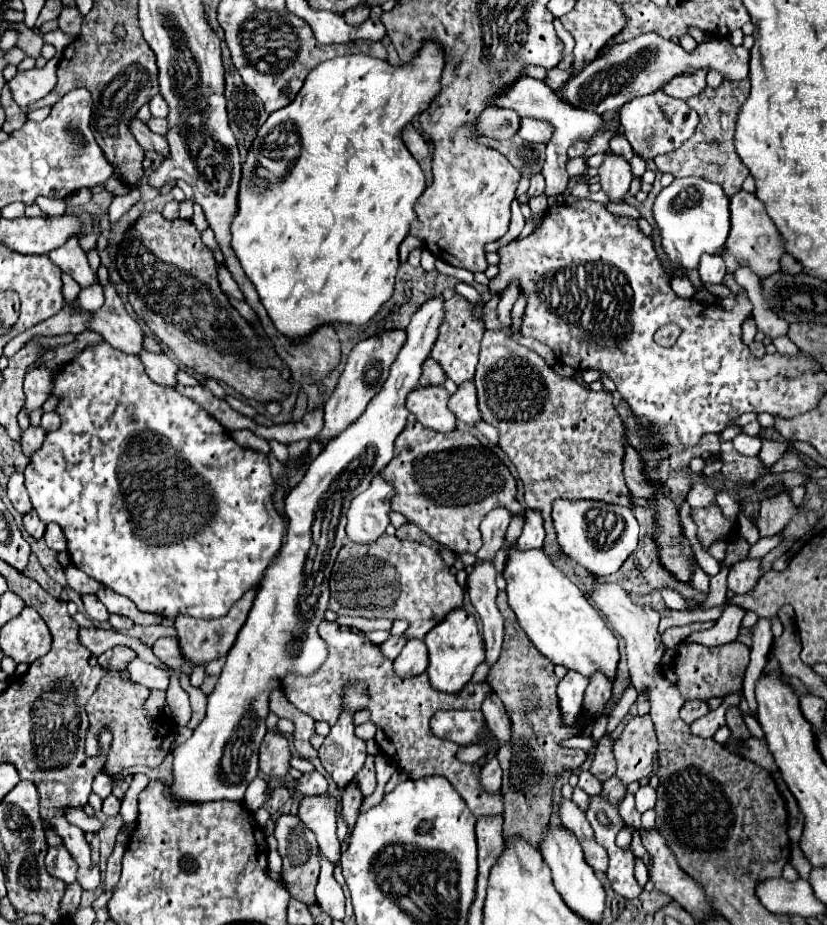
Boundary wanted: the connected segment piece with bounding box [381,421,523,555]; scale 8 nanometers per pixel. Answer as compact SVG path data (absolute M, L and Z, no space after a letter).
M407 423L401 431L397 443L397 457L381 471L383 479L395 489L391 499L391 509L405 515L409 523L421 527L433 541L451 547L455 553L477 553L483 545L479 523L493 507L509 507L513 515L521 513L521 503L515 499L517 487L509 469L499 461L499 457L485 449L473 435L463 431L453 433L437 433L433 429L423 427L421 423Z

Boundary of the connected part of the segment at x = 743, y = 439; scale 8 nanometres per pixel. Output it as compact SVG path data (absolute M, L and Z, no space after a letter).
M741 433L741 435L737 435L737 437L733 439L733 445L735 445L735 449L737 449L741 455L759 455L761 439L749 437L749 435Z

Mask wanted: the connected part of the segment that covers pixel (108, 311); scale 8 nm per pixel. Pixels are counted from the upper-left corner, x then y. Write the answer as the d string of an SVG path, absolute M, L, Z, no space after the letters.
M113 283L105 285L103 290L103 307L95 313L93 321L89 323L89 329L97 331L109 345L123 353L139 355L143 351L143 331L141 325L127 315L123 309L123 301Z

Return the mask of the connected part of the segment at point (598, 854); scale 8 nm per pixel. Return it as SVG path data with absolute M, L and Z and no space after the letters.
M595 839L581 843L581 847L583 847L583 853L585 853L587 863L589 863L595 871L605 873L605 869L607 869L607 861L609 861L607 851L605 851L605 849L595 841Z

